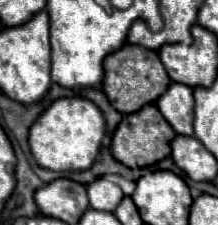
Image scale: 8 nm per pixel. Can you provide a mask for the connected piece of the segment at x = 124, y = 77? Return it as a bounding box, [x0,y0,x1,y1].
[103,43,171,115]

